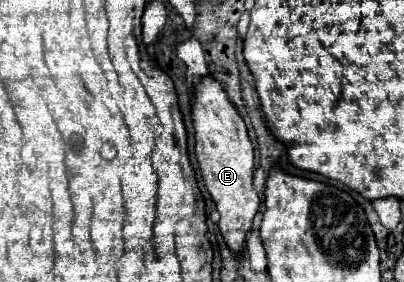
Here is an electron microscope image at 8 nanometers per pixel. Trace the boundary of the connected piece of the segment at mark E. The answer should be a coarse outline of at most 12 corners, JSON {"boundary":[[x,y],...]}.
{"boundary":[[220,81],[194,87],[196,161],[240,253],[260,197],[244,119]]}

